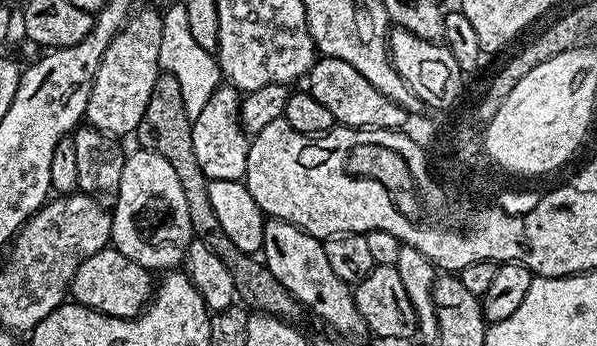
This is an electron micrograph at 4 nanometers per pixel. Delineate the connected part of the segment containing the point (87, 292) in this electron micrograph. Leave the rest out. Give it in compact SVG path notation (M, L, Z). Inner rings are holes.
M100 249L75 271L71 286L71 297L76 304L86 305L112 317L135 317L149 304L155 292L154 274L139 263L127 259L117 249Z

